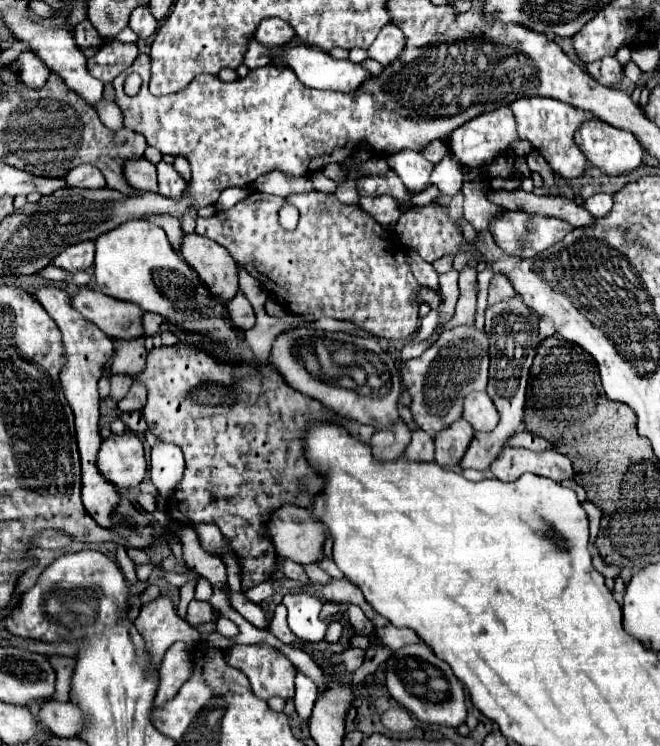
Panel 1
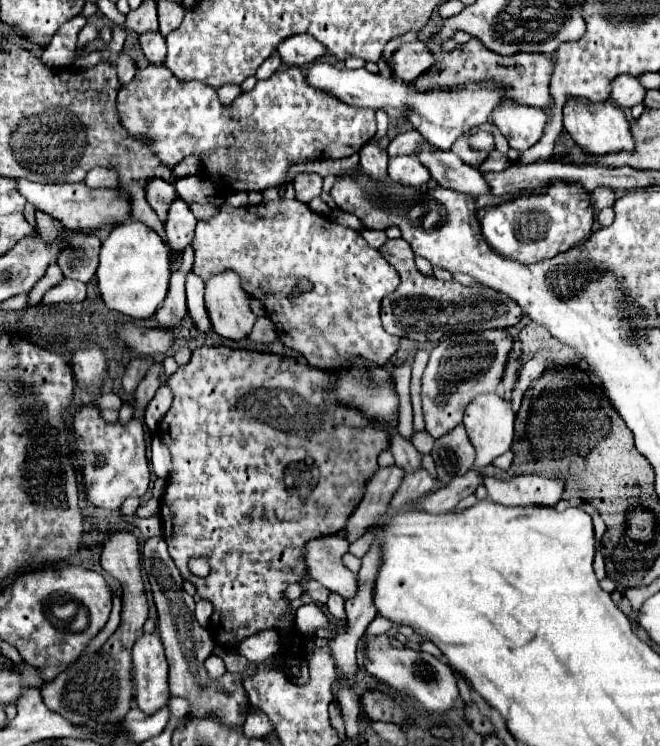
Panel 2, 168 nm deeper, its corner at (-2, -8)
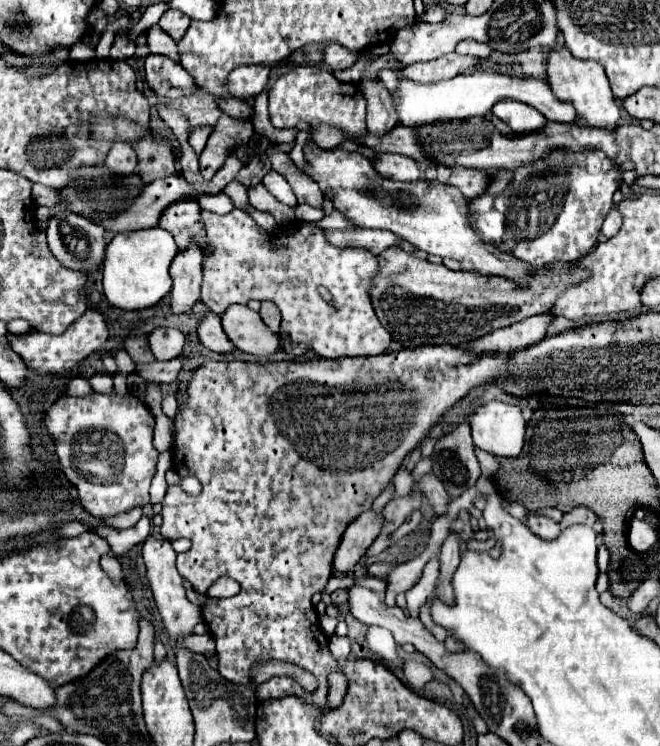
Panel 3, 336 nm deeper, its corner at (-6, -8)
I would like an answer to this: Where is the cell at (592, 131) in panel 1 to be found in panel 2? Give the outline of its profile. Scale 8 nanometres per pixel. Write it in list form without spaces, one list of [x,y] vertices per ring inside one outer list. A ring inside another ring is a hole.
[[[571,97],[563,107],[563,127],[569,131],[573,141],[589,155],[601,157],[601,155],[619,153],[619,151],[627,151],[627,153],[635,151],[629,121],[625,119],[623,111],[613,103],[591,103],[587,99],[583,103],[583,99]]]

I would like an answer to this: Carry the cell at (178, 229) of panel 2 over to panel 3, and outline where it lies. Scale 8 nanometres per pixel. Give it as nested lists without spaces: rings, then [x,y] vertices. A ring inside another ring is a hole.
[[[191,245],[185,253],[177,253],[171,263],[171,313],[187,313],[201,299],[201,281],[203,281],[203,255]]]

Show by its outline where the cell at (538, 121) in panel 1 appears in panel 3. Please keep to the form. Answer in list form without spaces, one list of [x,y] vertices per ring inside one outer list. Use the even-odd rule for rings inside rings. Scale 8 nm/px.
[[[501,99],[495,103],[493,115],[497,115],[517,133],[529,133],[547,123],[547,119],[535,111],[535,107],[527,107],[527,103],[519,103],[515,99]]]

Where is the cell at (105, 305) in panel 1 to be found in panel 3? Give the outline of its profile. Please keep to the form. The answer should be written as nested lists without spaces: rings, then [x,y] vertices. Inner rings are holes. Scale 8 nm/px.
[[[159,327],[149,335],[149,347],[157,361],[169,361],[179,357],[183,353],[183,345],[185,345],[185,335],[177,329]]]

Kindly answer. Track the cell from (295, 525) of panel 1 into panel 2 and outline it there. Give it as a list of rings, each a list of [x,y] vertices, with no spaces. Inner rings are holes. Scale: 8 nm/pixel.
[[[321,535],[305,543],[303,563],[307,575],[319,581],[329,591],[343,595],[343,599],[355,593],[355,575],[341,563],[343,553],[347,551],[349,541],[341,535]]]

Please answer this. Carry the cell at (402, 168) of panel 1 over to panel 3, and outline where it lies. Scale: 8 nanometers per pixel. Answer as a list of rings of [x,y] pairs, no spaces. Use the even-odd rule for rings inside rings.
[[[379,153],[373,159],[373,167],[379,175],[395,181],[415,181],[421,177],[415,159],[399,153]]]

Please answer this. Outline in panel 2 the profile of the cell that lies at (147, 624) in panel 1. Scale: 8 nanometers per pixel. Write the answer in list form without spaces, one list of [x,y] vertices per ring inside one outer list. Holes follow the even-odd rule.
[[[157,631],[143,633],[133,647],[133,671],[135,671],[135,701],[137,707],[151,715],[159,707],[167,705],[167,661],[165,647]]]

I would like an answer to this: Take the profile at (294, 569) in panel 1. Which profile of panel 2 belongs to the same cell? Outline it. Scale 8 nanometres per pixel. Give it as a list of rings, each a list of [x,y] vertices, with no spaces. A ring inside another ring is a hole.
[[[313,579],[305,581],[305,593],[307,593],[311,599],[315,599],[317,603],[327,603],[329,591],[327,591],[321,583],[317,583],[317,581],[313,581]]]

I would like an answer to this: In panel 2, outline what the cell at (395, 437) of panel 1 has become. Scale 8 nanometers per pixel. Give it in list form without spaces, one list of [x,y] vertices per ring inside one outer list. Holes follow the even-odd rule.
[[[399,465],[379,467],[375,471],[375,475],[367,481],[363,499],[347,519],[345,529],[349,533],[349,541],[355,541],[359,535],[363,535],[363,531],[367,531],[367,527],[371,527],[371,523],[375,523],[375,519],[379,519],[379,515],[387,511],[387,505],[397,491],[401,479],[403,469]]]

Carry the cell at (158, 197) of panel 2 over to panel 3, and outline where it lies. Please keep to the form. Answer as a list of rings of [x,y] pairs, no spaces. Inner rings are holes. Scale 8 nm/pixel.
[[[197,201],[173,203],[171,207],[167,207],[159,227],[173,235],[179,251],[185,251],[191,243],[197,243],[201,251],[209,247],[201,223],[201,207]]]

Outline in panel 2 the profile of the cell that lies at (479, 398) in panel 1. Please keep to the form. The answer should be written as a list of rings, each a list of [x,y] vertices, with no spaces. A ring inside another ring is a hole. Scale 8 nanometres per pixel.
[[[479,395],[465,407],[463,415],[463,425],[467,429],[467,435],[477,451],[475,465],[485,467],[489,465],[495,457],[503,455],[507,449],[511,449],[513,443],[513,423],[515,423],[515,413],[507,401],[503,401],[499,395]]]

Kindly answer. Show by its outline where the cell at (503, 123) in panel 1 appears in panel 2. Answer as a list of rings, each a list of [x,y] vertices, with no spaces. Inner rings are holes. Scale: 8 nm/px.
[[[477,129],[471,137],[469,137],[469,147],[475,149],[475,151],[481,151],[481,153],[491,153],[495,149],[495,143],[493,143],[493,133],[489,131],[483,131],[483,129]]]

